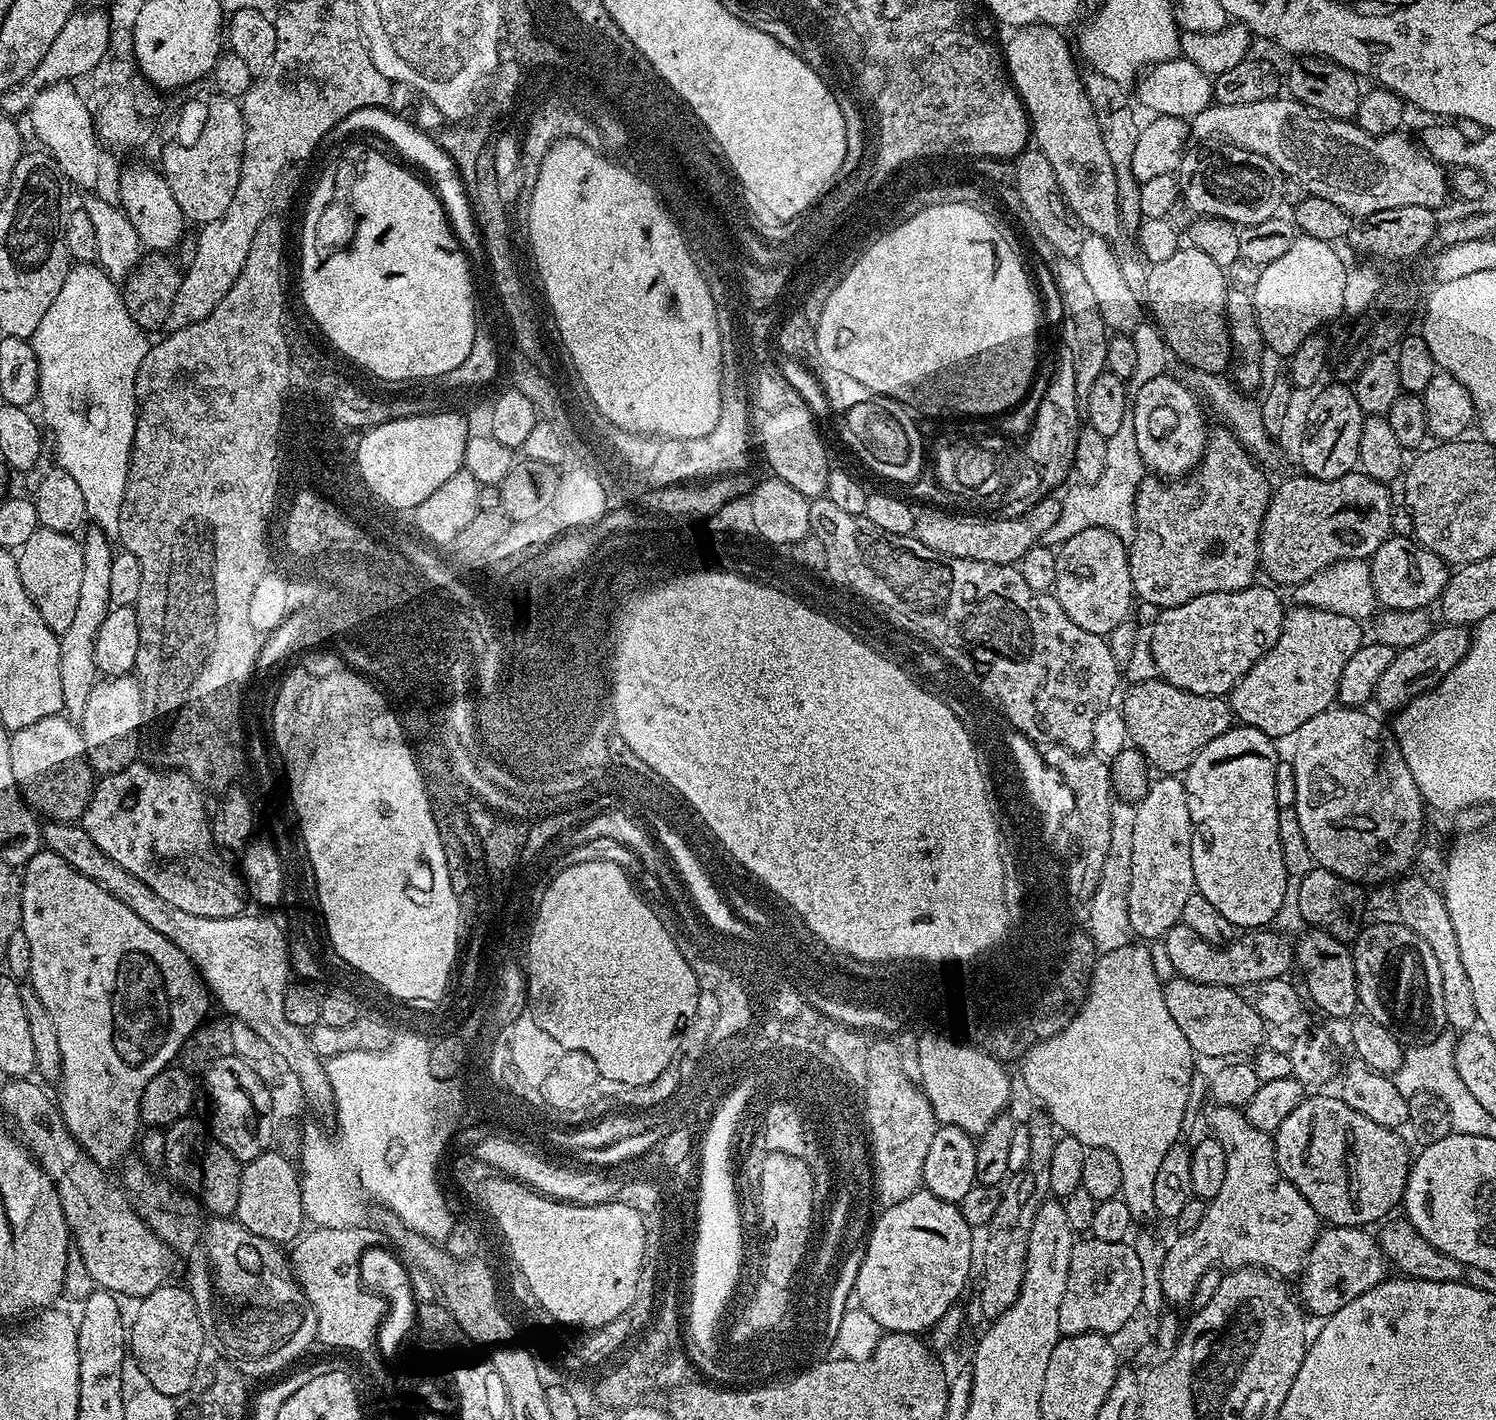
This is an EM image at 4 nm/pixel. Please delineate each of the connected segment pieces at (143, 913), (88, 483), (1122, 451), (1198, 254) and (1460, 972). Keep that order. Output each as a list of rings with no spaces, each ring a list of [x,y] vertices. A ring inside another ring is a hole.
[[[45,823],[42,828],[42,844],[47,851],[58,854],[58,858],[62,858],[62,862],[66,862],[71,868],[78,870],[78,874],[90,878],[90,882],[102,886],[102,890],[106,890],[114,898],[118,898],[118,902],[122,902],[122,906],[130,906],[130,910],[134,910],[134,914],[138,914],[138,918],[142,918],[142,922],[146,922],[146,926],[150,926],[150,930],[158,930],[158,934],[162,934],[162,938],[174,942],[174,946],[178,946],[178,950],[182,950],[182,954],[186,954],[186,958],[195,966],[197,974],[204,981],[205,988],[214,997],[215,1003],[217,1000],[230,1015],[236,1016],[232,1018],[250,1026],[250,1030],[254,1030],[254,1034],[258,1034],[258,1038],[264,1039],[266,1046],[270,1046],[270,1050],[274,1050],[274,1054],[283,1062],[287,1071],[298,1078],[303,1092],[303,1103],[309,1109],[312,1107],[320,1116],[331,1117],[335,1113],[336,1099],[334,1090],[330,1086],[325,1061],[318,1054],[314,1054],[314,1046],[310,1042],[308,1032],[294,1026],[294,1022],[290,1022],[290,1018],[286,1018],[284,995],[290,986],[290,979],[288,980],[290,965],[288,963],[288,938],[283,927],[280,929],[268,916],[241,914],[230,918],[202,918],[199,914],[186,914],[186,910],[178,910],[178,906],[170,906],[170,902],[166,902],[166,898],[158,898],[158,894],[154,894],[154,890],[150,890],[150,886],[146,886],[146,882],[142,882],[142,878],[134,878],[134,874],[130,874],[130,870],[122,870],[122,866],[118,866],[118,862],[114,862],[114,858],[102,854],[102,850],[98,850],[98,846],[94,846],[94,838],[90,838],[90,834],[86,834],[86,830],[79,823]]]
[[[73,263],[62,282],[62,290],[50,302],[50,310],[46,310],[30,339],[40,371],[38,404],[44,407],[42,424],[47,431],[48,428],[52,431],[52,440],[56,443],[55,463],[78,482],[82,498],[86,498],[87,519],[93,520],[92,524],[107,537],[116,538],[136,429],[136,375],[150,347],[149,333],[130,318],[123,291],[99,264]]]
[[[1131,415],[1122,418],[1122,427],[1115,432],[1113,436],[1107,437],[1108,445],[1106,446],[1106,464],[1102,476],[1094,484],[1081,483],[1078,488],[1072,488],[1060,500],[1060,517],[1050,530],[1046,530],[1043,543],[1048,546],[1059,546],[1065,544],[1074,534],[1081,530],[1090,530],[1091,528],[1105,528],[1122,541],[1131,541],[1136,523],[1132,515],[1134,514],[1134,502],[1136,501],[1136,491],[1141,482],[1144,481],[1146,469],[1142,462],[1142,454],[1138,454],[1138,438],[1134,438],[1134,422]]]
[[[1180,246],[1166,262],[1158,262],[1148,268],[1148,281],[1144,287],[1147,311],[1148,308],[1152,311],[1151,319],[1164,335],[1173,357],[1181,360],[1181,365],[1219,373],[1229,367],[1233,359],[1232,343],[1228,337],[1228,319],[1224,316],[1224,295],[1229,287],[1225,269],[1220,268],[1218,262],[1213,262],[1207,254],[1202,254],[1202,250],[1191,246]]]
[[[1408,874],[1399,877],[1396,881],[1389,884],[1375,887],[1365,899],[1364,920],[1369,924],[1402,925],[1412,930],[1423,938],[1424,942],[1429,943],[1434,950],[1434,958],[1437,959],[1438,970],[1442,975],[1442,998],[1443,1009],[1446,1011],[1448,1019],[1447,1027],[1457,1034],[1471,1032],[1477,1027],[1476,1007],[1474,1006],[1474,994],[1470,994],[1470,980],[1466,978],[1466,970],[1462,967],[1462,954],[1458,951],[1458,938],[1454,935],[1454,926],[1450,923],[1449,911],[1446,910],[1443,893],[1428,883],[1420,876]]]

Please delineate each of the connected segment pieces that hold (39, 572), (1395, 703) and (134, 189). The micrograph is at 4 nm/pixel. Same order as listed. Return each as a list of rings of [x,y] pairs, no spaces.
[[[38,527],[30,534],[23,546],[15,553],[18,578],[30,594],[30,602],[42,614],[42,622],[54,633],[61,634],[69,629],[77,613],[83,570],[83,546],[75,535],[49,528]]]
[[[1444,624],[1433,627],[1432,633],[1422,642],[1414,642],[1414,646],[1399,649],[1395,653],[1393,662],[1382,673],[1379,678],[1374,695],[1374,704],[1377,704],[1384,712],[1395,714],[1401,708],[1406,707],[1413,698],[1421,696],[1422,693],[1430,691],[1462,658],[1468,653],[1470,643],[1470,632],[1467,627],[1459,624]]]
[[[136,164],[121,174],[118,204],[126,214],[126,218],[130,218],[130,226],[138,230],[141,245],[153,253],[168,254],[183,238],[186,221],[178,202],[174,202],[174,194],[170,194],[170,186],[166,182],[164,173],[155,167],[152,168],[147,168],[144,164]]]

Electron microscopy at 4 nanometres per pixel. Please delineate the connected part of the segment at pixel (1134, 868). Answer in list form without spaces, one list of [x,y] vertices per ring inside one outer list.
[[[1164,774],[1153,779],[1148,793],[1136,804],[1134,814],[1134,847],[1130,858],[1130,894],[1128,913],[1133,933],[1141,941],[1156,942],[1167,934],[1175,924],[1181,923],[1181,914],[1186,900],[1196,892],[1194,866],[1192,865],[1192,819],[1190,806],[1186,802],[1186,786],[1176,774]]]

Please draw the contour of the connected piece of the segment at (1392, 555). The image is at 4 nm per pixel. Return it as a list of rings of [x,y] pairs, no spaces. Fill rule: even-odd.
[[[1390,536],[1369,559],[1371,582],[1377,603],[1386,610],[1427,609],[1439,599],[1448,585],[1450,575],[1445,560],[1438,558],[1432,551],[1419,547],[1411,538]]]

